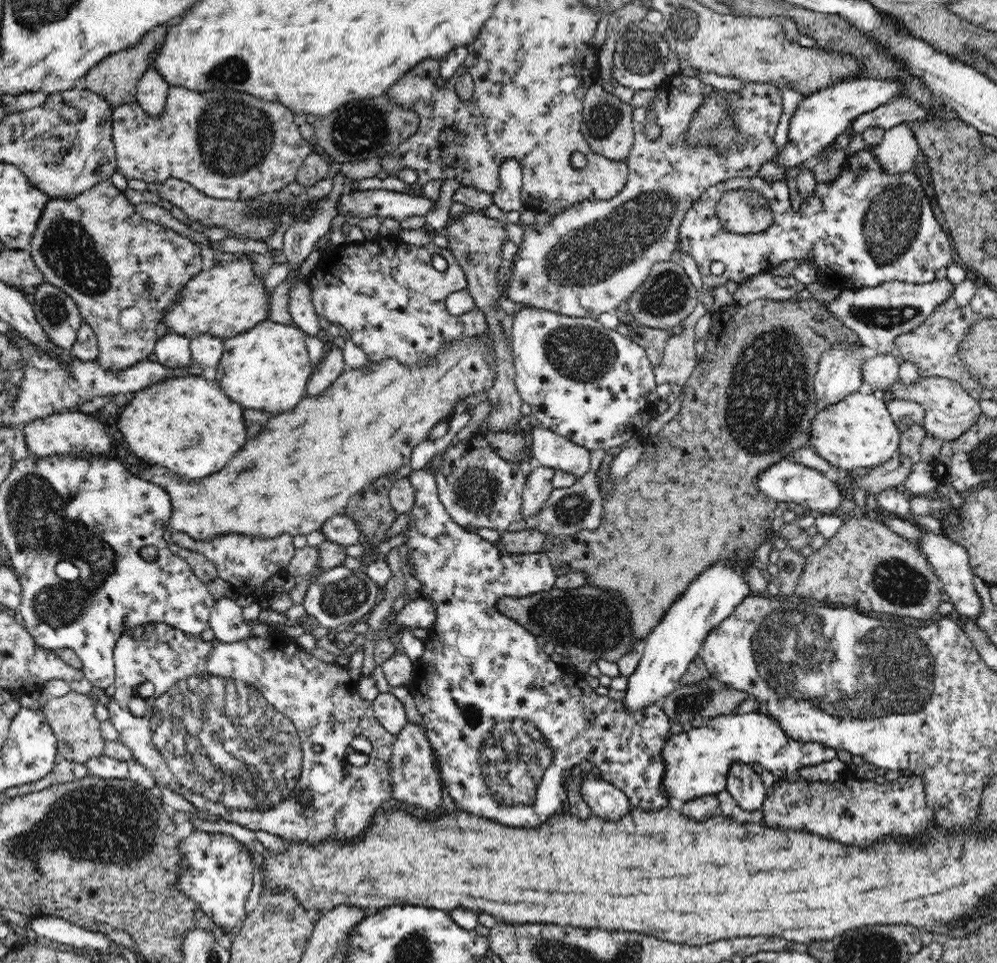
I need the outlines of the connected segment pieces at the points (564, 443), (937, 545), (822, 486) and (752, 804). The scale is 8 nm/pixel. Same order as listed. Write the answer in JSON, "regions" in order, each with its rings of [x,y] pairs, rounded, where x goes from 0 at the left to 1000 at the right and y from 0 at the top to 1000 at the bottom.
{"regions":[[[[544,442],[532,445],[534,474],[538,483],[566,488],[580,499],[592,488],[592,468]]],[[[925,548],[920,563],[924,565],[925,573],[930,577],[930,583],[942,600],[942,611],[951,618],[953,627],[963,640],[980,640],[984,632],[984,623],[977,606],[977,596],[973,588],[971,570],[954,562],[947,555]]],[[[790,476],[767,487],[758,494],[757,502],[757,508],[764,515],[779,521],[806,523],[808,529],[817,530],[821,534],[839,533],[839,526],[843,523],[845,515],[841,511],[840,503],[835,501],[835,498],[830,498],[824,490],[798,482]]],[[[734,792],[729,802],[727,820],[746,841],[763,841],[770,818],[751,793]]]]}

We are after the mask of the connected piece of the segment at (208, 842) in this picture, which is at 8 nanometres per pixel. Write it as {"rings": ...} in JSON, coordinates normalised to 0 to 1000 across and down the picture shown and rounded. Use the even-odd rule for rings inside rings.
{"rings":[[[203,863],[201,865],[192,864],[190,869],[183,872],[183,879],[181,879],[183,888],[187,890],[187,895],[181,899],[181,908],[179,908],[185,927],[197,935],[203,945],[229,968],[237,960],[237,955],[246,950],[245,939],[247,939],[249,927],[253,924],[253,918],[255,918],[253,911],[257,906],[257,898],[253,897],[251,890],[242,883],[240,875],[237,871],[227,867],[215,868],[215,866]]]}

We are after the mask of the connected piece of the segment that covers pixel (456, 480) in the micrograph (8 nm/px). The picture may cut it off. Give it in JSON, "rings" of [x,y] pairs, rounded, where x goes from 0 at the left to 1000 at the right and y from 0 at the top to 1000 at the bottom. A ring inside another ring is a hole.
{"rings":[[[474,452],[471,457],[463,460],[454,458],[445,468],[444,483],[439,490],[432,488],[430,483],[427,483],[426,486],[436,492],[440,518],[443,520],[450,537],[457,544],[467,549],[473,546],[476,548],[493,548],[493,550],[499,550],[501,552],[510,551],[520,545],[521,528],[525,516],[524,510],[529,501],[529,494],[524,491],[524,487],[520,483],[502,476],[482,452]]]}

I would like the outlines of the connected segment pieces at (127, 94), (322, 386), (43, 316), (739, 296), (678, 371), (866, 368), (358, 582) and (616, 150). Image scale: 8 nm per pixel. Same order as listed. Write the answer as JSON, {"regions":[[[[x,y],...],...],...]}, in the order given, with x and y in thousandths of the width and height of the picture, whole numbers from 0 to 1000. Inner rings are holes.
{"regions":[[[[174,21],[166,26],[152,29],[140,46],[128,50],[128,52],[114,55],[112,58],[102,62],[98,69],[94,69],[85,81],[84,92],[90,93],[94,98],[101,100],[103,104],[108,107],[112,115],[114,112],[118,112],[118,110],[124,110],[124,108],[135,106],[138,84],[142,81],[144,75],[146,75],[147,66],[149,65],[148,62],[151,61],[155,50],[162,44],[165,31],[171,24],[178,24],[178,21]]],[[[335,359],[329,364],[329,370],[315,380],[313,390],[306,401],[306,411],[321,411],[347,383],[343,367]]],[[[42,294],[38,296],[31,317],[48,356],[63,363],[72,363],[82,332],[72,309],[57,297]]],[[[772,282],[756,285],[744,294],[735,303],[737,316],[747,317],[762,309],[777,313],[800,310],[800,304],[796,299],[784,299],[776,292],[777,287]]],[[[700,313],[696,322],[686,331],[685,343],[682,347],[672,349],[667,359],[664,376],[656,382],[658,401],[672,398],[673,400],[689,400],[694,385],[701,377],[702,371],[696,359],[697,337],[707,326],[705,316]]],[[[882,367],[871,373],[865,380],[865,393],[872,397],[877,405],[885,405],[902,391],[904,373],[893,367]]],[[[341,586],[323,593],[317,599],[316,604],[313,602],[306,615],[303,627],[308,640],[319,642],[318,646],[325,652],[339,652],[341,648],[351,651],[352,648],[365,644],[376,630],[381,611],[382,609],[373,603],[362,591],[355,593]]],[[[600,83],[590,91],[585,110],[586,124],[581,132],[586,138],[588,146],[599,161],[614,168],[629,166],[636,145],[634,112],[634,108],[624,107],[618,99],[606,97]]]]}

